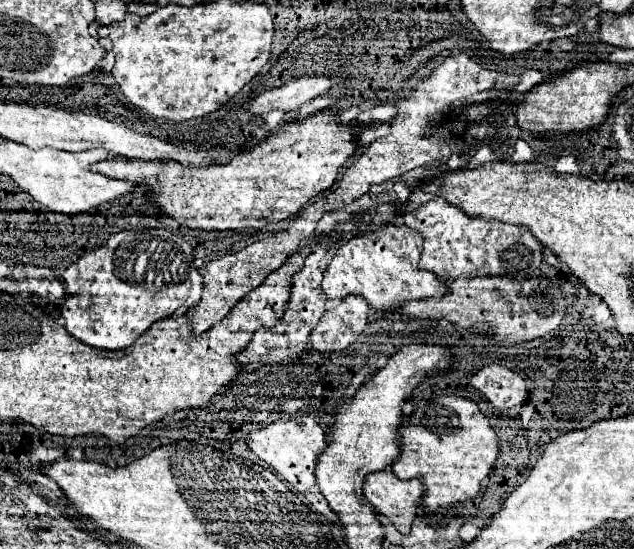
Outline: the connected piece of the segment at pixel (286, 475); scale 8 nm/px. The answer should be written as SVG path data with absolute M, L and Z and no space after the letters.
M304 415L302 419L290 419L290 421L280 419L280 421L268 423L262 429L248 433L246 443L248 443L250 451L254 455L258 455L282 481L290 483L296 491L300 491L304 495L310 509L326 515L334 523L334 511L328 507L324 495L320 493L320 489L316 485L316 477L314 477L316 457L322 451L322 447L326 445L326 439L324 439L322 427L316 423L316 419L312 415Z

